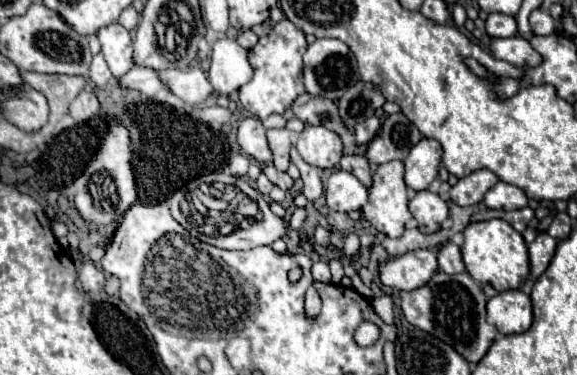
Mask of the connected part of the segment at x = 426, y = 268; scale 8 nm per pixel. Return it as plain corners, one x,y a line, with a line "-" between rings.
441,245
433,249
417,249
381,265
381,281
399,291
413,291
423,287
437,271
437,255

